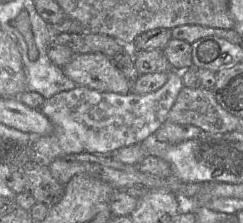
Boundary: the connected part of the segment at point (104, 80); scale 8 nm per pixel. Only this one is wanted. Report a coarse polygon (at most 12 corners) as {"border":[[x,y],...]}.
{"border":[[75,54],[62,70],[78,86],[126,94],[112,58]]}

